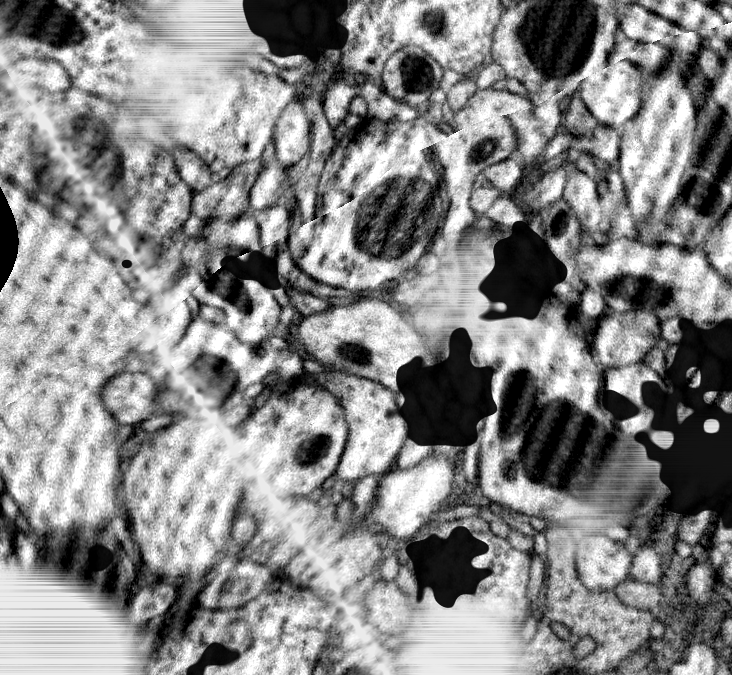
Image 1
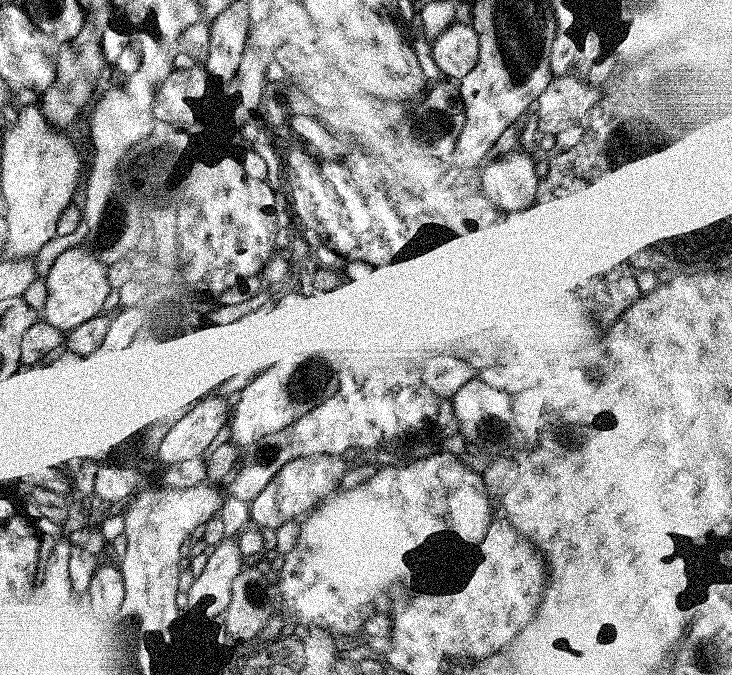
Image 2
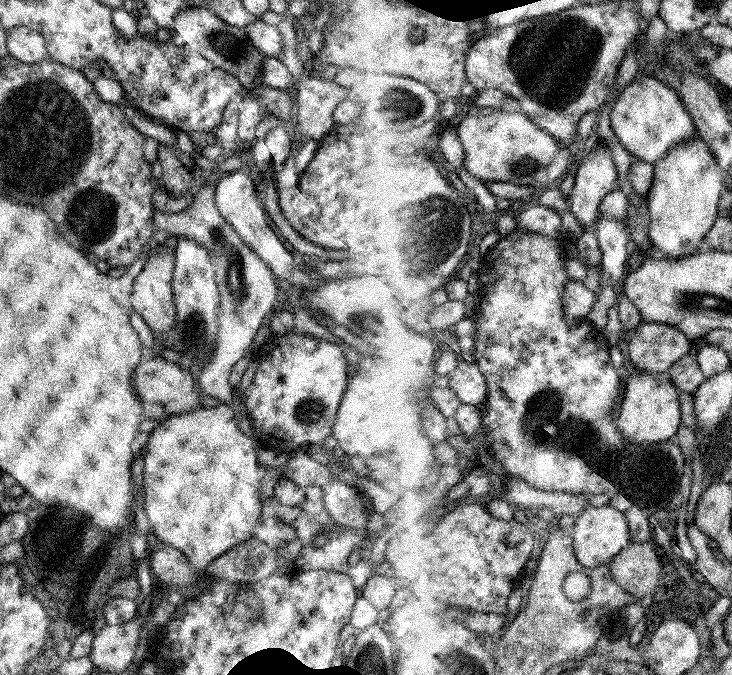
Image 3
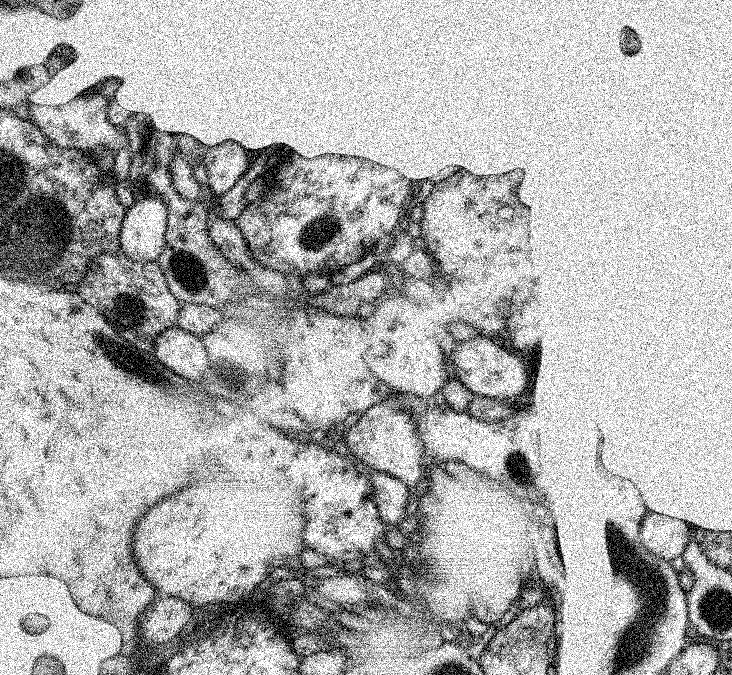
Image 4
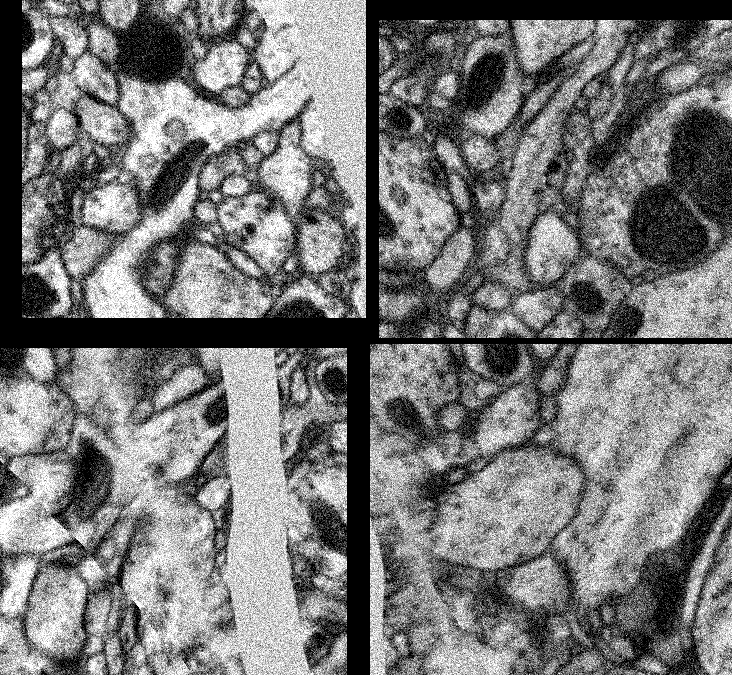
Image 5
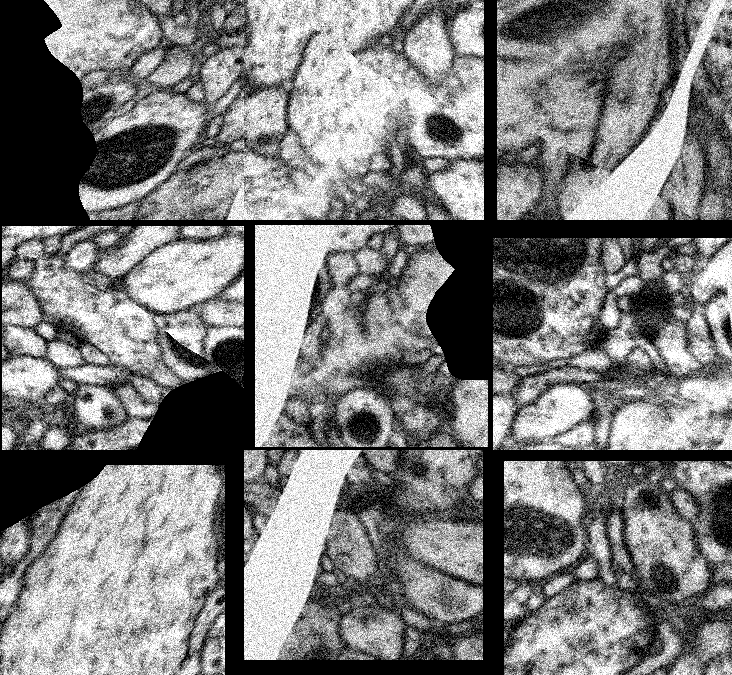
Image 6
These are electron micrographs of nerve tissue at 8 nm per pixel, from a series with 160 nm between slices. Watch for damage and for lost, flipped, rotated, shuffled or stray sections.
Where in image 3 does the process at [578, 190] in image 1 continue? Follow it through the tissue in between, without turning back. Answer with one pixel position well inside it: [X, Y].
[612, 234]

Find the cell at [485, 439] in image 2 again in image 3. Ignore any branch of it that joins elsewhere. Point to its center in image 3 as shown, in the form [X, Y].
[247, 289]

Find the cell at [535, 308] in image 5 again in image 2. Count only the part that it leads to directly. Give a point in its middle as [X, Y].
[512, 379]

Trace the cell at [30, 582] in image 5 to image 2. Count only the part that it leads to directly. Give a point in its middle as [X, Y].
[6, 280]

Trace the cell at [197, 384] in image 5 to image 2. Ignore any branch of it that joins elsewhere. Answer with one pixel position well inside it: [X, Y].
[196, 40]

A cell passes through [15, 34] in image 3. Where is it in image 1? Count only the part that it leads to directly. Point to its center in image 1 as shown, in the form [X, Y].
[48, 74]

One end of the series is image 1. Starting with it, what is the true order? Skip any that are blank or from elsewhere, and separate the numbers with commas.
1, 3, 6, 5, 4, 2

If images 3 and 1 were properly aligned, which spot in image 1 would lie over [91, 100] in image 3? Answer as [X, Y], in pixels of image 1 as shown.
[125, 135]

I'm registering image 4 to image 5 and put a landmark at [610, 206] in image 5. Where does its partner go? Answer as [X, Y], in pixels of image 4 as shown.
[93, 216]

